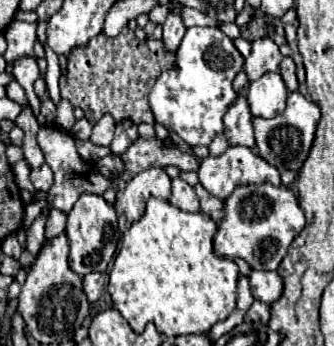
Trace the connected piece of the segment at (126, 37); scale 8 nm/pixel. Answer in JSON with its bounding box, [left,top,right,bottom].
[61,27,175,125]

